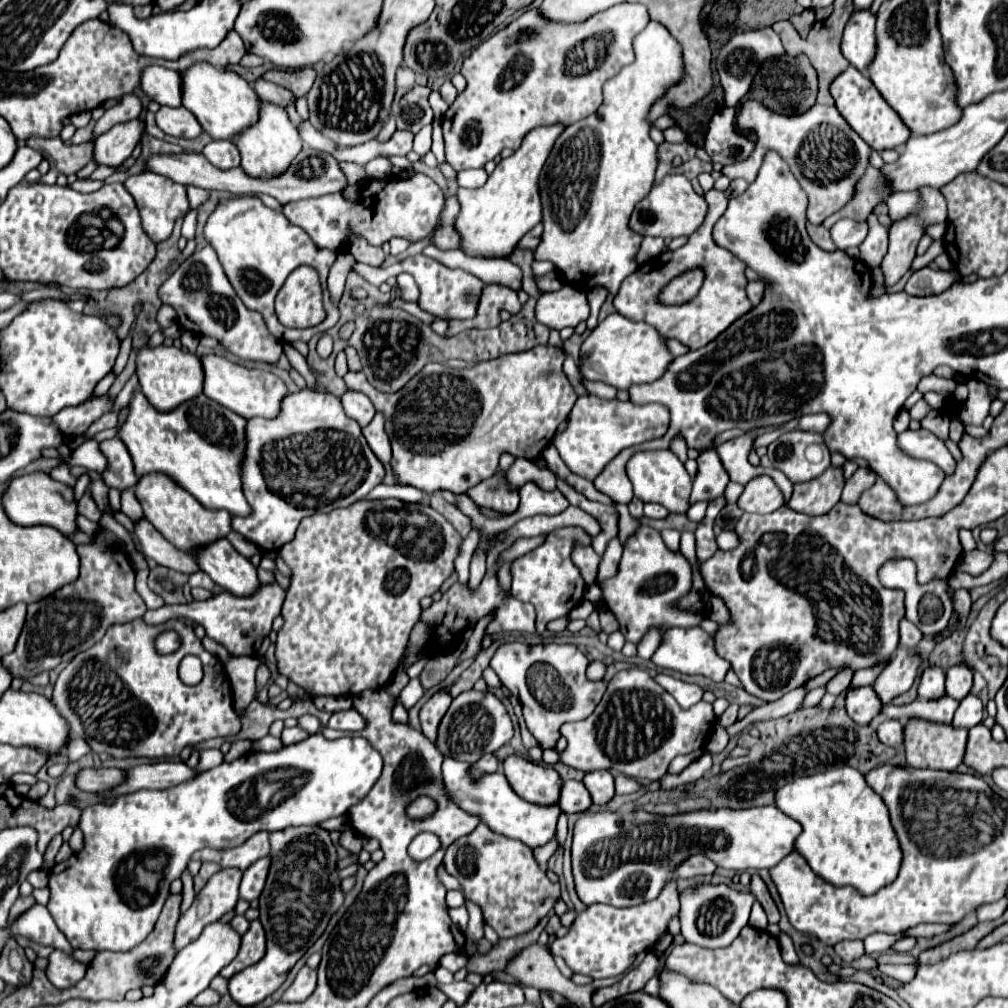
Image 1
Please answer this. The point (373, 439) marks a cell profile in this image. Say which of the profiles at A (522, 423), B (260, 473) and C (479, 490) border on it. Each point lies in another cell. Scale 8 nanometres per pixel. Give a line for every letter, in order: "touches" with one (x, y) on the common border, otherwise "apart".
A: touches (386, 434)
B: touches (370, 447)
C: apart

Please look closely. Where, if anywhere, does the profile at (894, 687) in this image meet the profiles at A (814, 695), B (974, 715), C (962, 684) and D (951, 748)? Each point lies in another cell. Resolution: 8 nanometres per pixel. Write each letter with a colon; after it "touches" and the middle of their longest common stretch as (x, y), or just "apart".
A: apart
B: apart
C: apart
D: apart

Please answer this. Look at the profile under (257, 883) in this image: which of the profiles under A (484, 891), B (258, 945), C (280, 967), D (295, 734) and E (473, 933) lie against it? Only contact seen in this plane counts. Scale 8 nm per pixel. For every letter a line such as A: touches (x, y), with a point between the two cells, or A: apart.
A: apart
B: apart
C: touches (266, 877)
D: apart
E: apart

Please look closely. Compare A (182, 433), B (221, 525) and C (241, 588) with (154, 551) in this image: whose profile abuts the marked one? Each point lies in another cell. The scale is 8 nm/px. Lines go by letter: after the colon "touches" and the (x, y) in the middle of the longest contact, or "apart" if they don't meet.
A: apart
B: touches (166, 538)
C: touches (196, 562)

